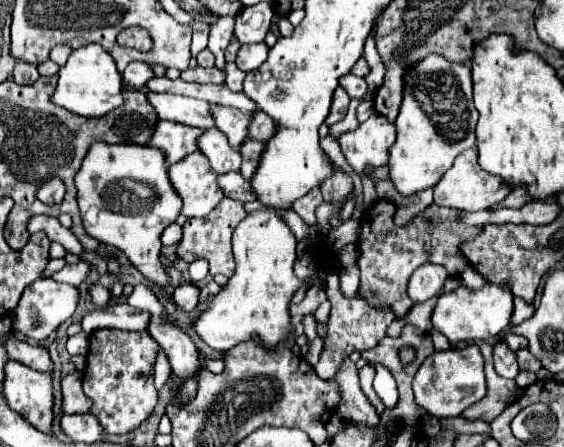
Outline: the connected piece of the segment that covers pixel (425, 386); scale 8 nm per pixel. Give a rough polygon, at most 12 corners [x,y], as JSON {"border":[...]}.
{"border":[[477,344],[433,352],[413,378],[429,416],[461,416],[487,394]]}

